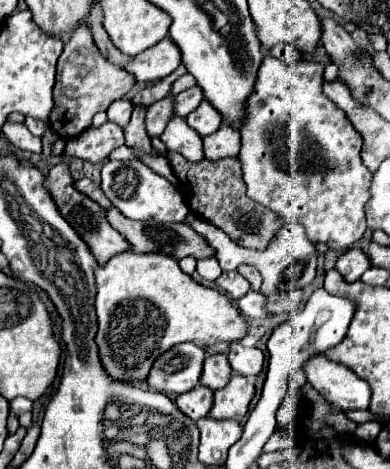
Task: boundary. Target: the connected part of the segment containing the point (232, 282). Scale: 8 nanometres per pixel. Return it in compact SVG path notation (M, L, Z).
M224 271L218 279L216 279L218 287L222 287L234 301L242 299L242 295L246 295L250 291L250 283L248 279L244 279L238 271Z

